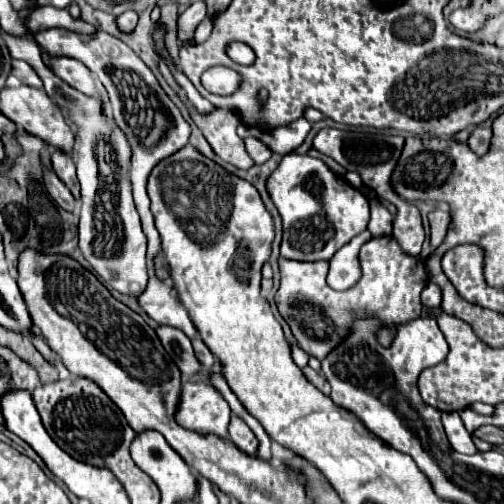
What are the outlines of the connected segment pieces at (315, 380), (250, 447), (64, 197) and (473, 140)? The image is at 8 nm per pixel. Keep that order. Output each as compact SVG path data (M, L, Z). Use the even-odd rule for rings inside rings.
M305 366L305 368L303 368L303 374L305 374L305 378L307 378L315 388L319 388L325 396L331 394L331 386L329 386L329 382L327 382L323 376L319 376L315 370L311 370L309 366Z
M237 416L231 418L231 424L229 424L229 436L231 436L231 442L245 454L249 456L255 456L257 452L257 438L255 434L251 432L251 428Z
M43 168L43 186L45 186L45 190L47 190L47 194L51 194L51 198L61 206L61 208L65 208L65 210L69 210L69 212L73 212L73 196L71 196L71 192L67 190L67 186L57 178L57 174L53 172L53 170L49 170L49 168Z
M477 126L473 132L471 132L471 136L467 138L467 146L475 152L475 154L485 154L487 152L487 148L489 148L489 138L491 138L491 128L487 126Z

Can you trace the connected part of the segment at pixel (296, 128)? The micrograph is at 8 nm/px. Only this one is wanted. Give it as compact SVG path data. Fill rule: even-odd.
M305 118L293 120L287 126L279 126L275 130L257 130L257 126L245 126L243 122L237 126L237 134L239 138L257 138L261 140L265 146L269 146L273 152L277 154L289 154L293 152L307 136L307 132L311 130L311 122L307 122Z

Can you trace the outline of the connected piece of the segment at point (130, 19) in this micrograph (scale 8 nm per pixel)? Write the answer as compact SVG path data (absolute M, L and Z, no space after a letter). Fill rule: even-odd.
M123 12L121 16L117 16L117 26L123 30L123 32L129 32L133 30L137 24L137 12Z

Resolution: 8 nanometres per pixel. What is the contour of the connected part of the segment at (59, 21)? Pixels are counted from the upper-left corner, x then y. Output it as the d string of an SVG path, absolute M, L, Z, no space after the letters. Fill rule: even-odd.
M37 6L28 16L27 26L33 34L52 27L65 28L80 34L93 35L97 29L82 20L75 20L67 9L52 6Z

